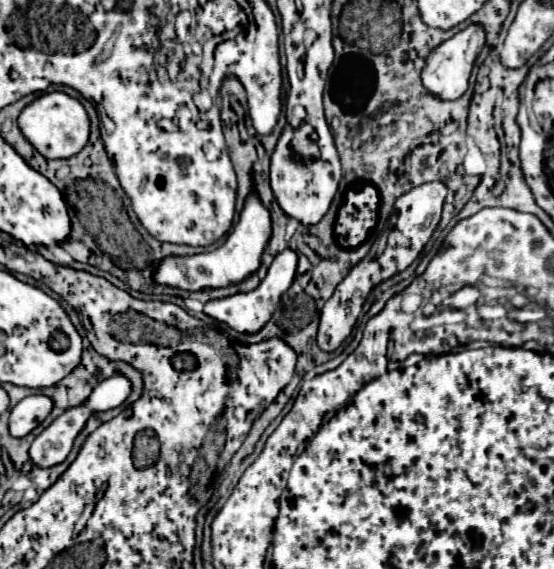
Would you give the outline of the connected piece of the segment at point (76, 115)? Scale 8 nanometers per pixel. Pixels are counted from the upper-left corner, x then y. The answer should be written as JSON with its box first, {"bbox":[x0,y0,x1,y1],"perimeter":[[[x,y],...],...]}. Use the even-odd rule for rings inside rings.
{"bbox":[18,92,90,158],"perimeter":[[[50,92],[38,96],[32,104],[28,104],[20,116],[18,116],[20,130],[24,138],[44,156],[44,158],[70,158],[76,152],[80,152],[90,134],[90,120],[84,110],[84,106],[76,100],[70,98],[64,92]]]}

